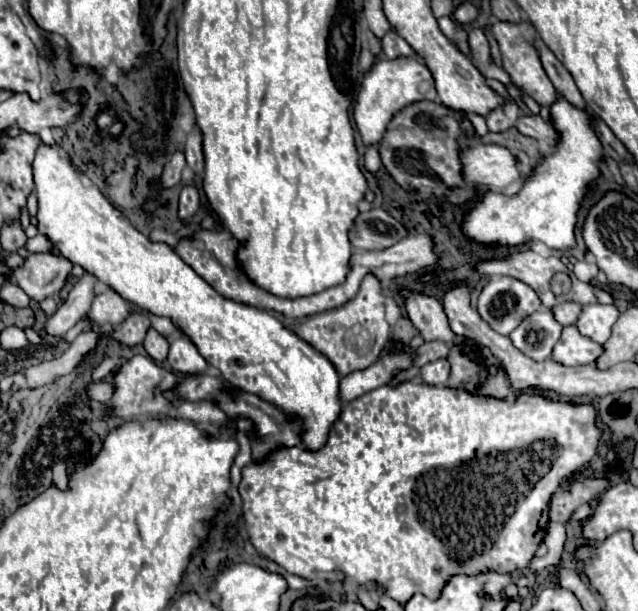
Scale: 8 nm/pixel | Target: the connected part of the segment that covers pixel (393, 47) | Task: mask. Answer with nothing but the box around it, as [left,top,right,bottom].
[382,30,412,58]

